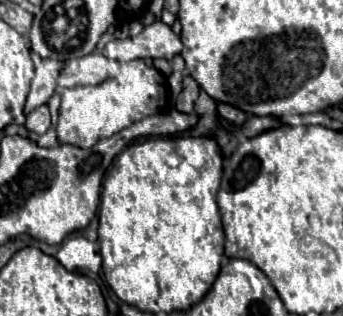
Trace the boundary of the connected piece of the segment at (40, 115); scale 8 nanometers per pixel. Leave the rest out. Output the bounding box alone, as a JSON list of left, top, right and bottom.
[26,106,50,136]

